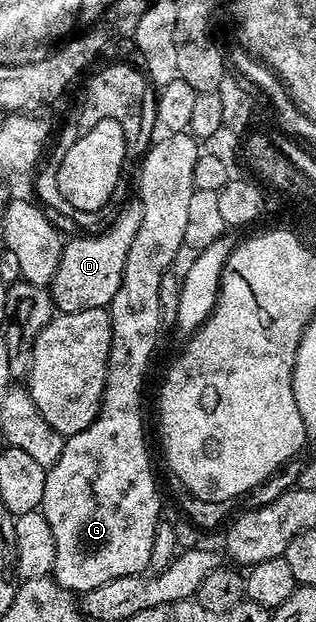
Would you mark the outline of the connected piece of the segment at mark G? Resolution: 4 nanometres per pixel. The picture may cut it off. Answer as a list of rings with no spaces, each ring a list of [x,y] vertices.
[[[189,131],[172,132],[161,137],[146,152],[146,157],[142,160],[142,169],[138,172],[138,192],[137,199],[142,201],[142,221],[140,230],[136,230],[136,238],[132,238],[132,246],[128,250],[128,258],[124,262],[124,274],[120,282],[120,290],[112,298],[108,305],[110,323],[112,324],[112,342],[110,343],[110,361],[106,371],[106,389],[102,395],[102,405],[98,411],[98,416],[88,427],[80,430],[76,434],[65,437],[60,458],[46,469],[46,481],[44,482],[44,496],[40,511],[48,522],[52,530],[52,538],[56,542],[56,558],[54,559],[54,570],[52,579],[61,588],[75,594],[81,594],[92,590],[96,586],[104,586],[104,582],[112,582],[112,578],[124,578],[125,576],[137,576],[145,573],[150,568],[152,558],[152,542],[156,537],[156,530],[162,515],[162,500],[158,497],[158,484],[154,481],[154,472],[150,469],[150,452],[146,449],[146,432],[142,429],[142,379],[146,376],[146,367],[150,364],[150,355],[154,352],[154,347],[158,344],[158,334],[160,334],[160,278],[162,273],[171,271],[175,267],[174,259],[178,256],[178,251],[184,248],[184,226],[188,223],[188,202],[194,193],[194,171],[196,162],[200,155],[199,141],[190,135]]]

